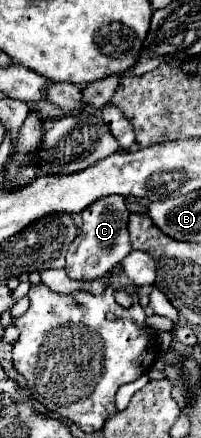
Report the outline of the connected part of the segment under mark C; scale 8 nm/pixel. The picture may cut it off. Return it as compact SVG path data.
M113 196L101 202L95 202L93 206L87 206L81 212L81 216L83 216L81 234L77 234L77 238L71 242L67 250L65 270L71 280L97 280L131 252L129 232L127 232L129 210L123 198Z

